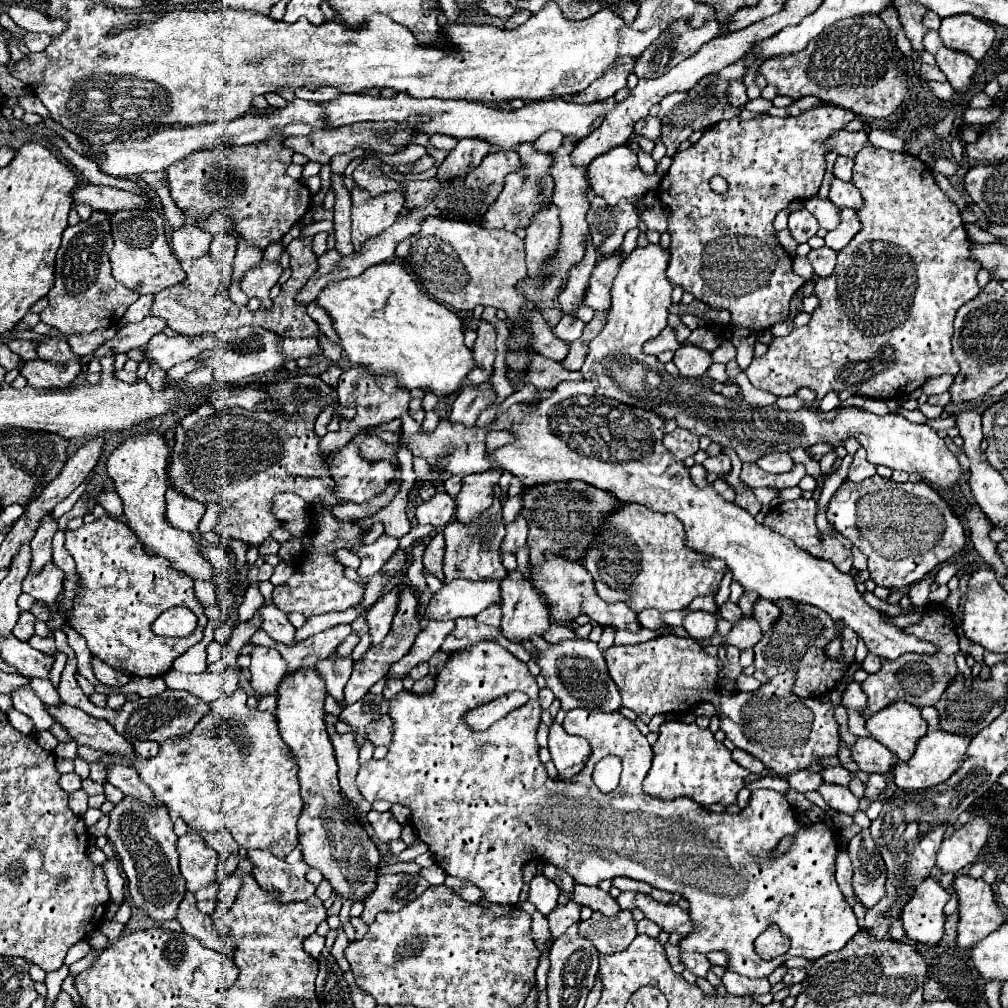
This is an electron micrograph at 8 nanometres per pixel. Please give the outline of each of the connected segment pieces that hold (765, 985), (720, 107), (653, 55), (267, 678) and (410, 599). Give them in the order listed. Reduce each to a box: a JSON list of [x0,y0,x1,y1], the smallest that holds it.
[[723,970,771,996],[661,74,739,156],[633,20,721,78],[251,646,287,698],[345,586,421,704]]

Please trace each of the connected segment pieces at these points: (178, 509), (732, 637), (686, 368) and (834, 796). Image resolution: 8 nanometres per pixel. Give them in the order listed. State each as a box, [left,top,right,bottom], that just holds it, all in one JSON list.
[[167,484,203,532],[699,618,761,650],[673,346,711,378],[817,782,859,816]]

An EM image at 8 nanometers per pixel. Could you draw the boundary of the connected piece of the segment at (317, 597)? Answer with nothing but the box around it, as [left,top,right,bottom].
[273,504,363,618]

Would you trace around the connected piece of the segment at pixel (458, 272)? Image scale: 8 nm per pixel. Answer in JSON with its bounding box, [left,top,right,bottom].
[395,216,569,362]

